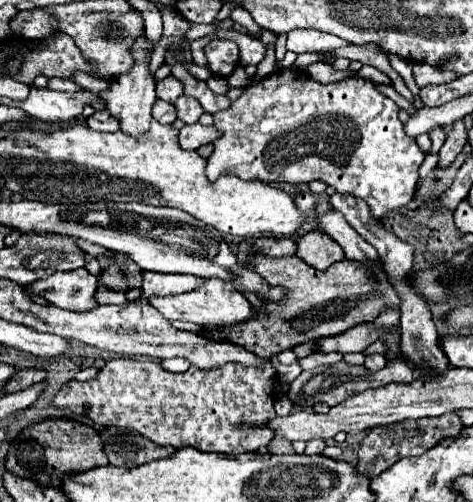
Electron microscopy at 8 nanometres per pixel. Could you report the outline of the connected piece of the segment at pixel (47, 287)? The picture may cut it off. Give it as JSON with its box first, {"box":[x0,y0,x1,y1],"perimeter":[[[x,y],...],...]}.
{"box":[26,267,98,311],"perimeter":[[[80,267],[74,271],[54,271],[44,281],[26,285],[28,295],[44,295],[48,303],[68,311],[90,311],[98,305],[96,301],[96,277]]]}

